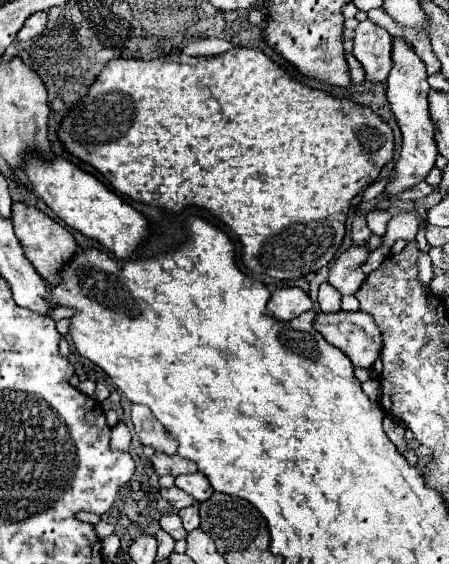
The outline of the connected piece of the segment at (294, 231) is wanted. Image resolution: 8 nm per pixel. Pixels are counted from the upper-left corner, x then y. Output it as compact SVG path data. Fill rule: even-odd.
M232 48L218 56L208 58L192 58L192 56L176 56L176 58L158 58L158 60L110 60L110 64L100 72L96 82L92 84L86 98L78 102L78 106L64 118L58 136L66 150L80 160L94 166L118 192L130 196L136 202L152 204L166 208L172 214L180 214L184 206L200 206L210 210L216 218L228 224L228 228L240 238L244 246L242 260L244 264L258 274L268 274L272 278L290 280L302 278L308 274L318 272L320 268L328 266L342 244L346 232L346 214L350 210L350 200L366 186L370 186L380 170L394 158L394 134L392 128L378 118L372 110L366 114L366 108L356 108L348 100L334 98L328 92L304 86L302 82L294 80L290 72L270 60L262 50L254 48Z

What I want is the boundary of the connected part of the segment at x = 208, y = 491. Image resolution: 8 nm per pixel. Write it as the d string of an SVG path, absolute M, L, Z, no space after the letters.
M202 472L178 476L178 478L176 478L176 486L182 488L184 492L188 492L190 496L194 496L194 498L200 500L200 502L208 500L208 498L214 494L214 490L212 490L208 478L206 478Z

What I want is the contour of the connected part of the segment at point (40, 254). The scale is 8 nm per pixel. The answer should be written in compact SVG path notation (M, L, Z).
M14 202L12 204L12 222L14 222L14 234L20 240L26 258L32 262L32 266L36 268L36 272L50 284L58 284L58 270L60 266L78 250L76 240L72 238L72 234L58 224L56 220L52 220L50 216L46 216L42 210L38 210L36 206L26 206L24 202Z

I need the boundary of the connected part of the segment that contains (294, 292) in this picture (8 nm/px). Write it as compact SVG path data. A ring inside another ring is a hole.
M280 288L268 302L268 310L280 320L292 320L312 308L314 304L302 288Z

